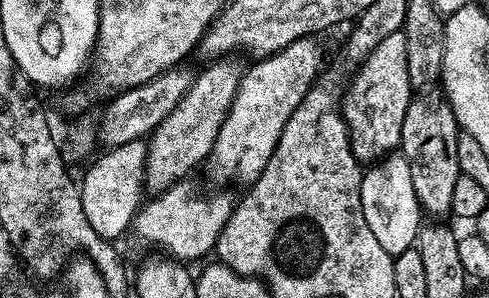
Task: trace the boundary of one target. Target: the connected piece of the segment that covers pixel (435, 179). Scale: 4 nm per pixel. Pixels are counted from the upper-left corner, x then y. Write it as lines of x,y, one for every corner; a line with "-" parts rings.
430,88
419,94
422,94
419,98
418,95
411,97
410,107
404,116
400,153
408,160
408,168
412,168
412,188
416,188
419,207
427,215
446,216
450,214
452,191
459,175
456,140
460,127
449,102
437,89

